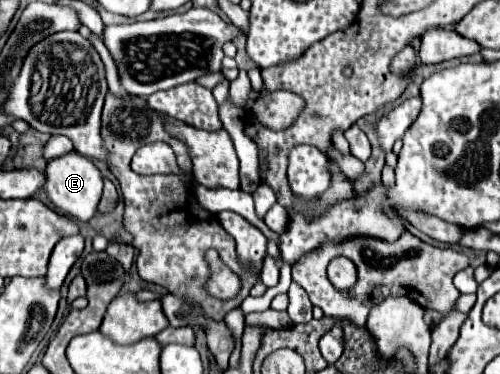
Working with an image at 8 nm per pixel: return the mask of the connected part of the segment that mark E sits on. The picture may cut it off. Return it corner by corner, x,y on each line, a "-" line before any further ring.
71,151
71,153
47,163
43,193
53,203
53,209
57,213
75,217
77,221
89,221
97,213
101,191
103,191
103,177
101,177
99,169
95,167
95,163
91,159
77,155
77,151

